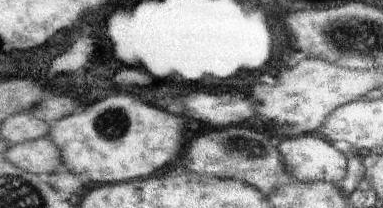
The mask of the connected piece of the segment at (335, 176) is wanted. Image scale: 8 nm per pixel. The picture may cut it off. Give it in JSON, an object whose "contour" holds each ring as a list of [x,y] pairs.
{"contour":[[[305,134],[299,137],[275,139],[275,146],[283,156],[284,166],[297,182],[331,182],[337,184],[347,175],[347,159],[331,142],[321,139],[319,134]]]}

